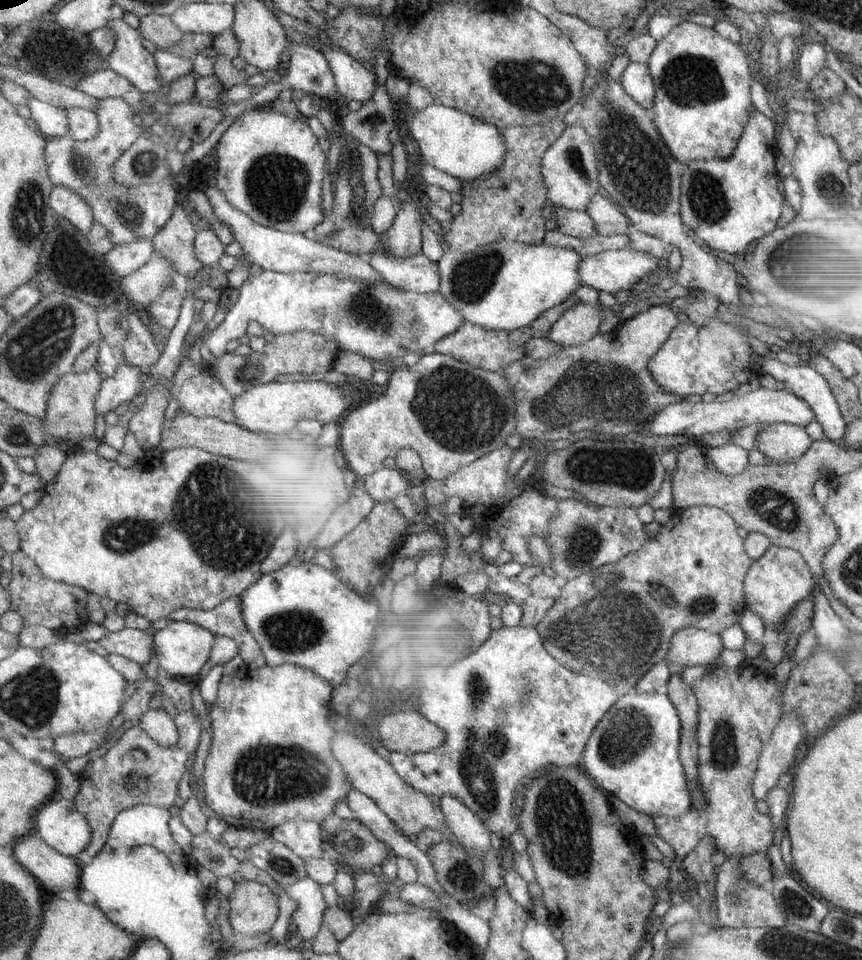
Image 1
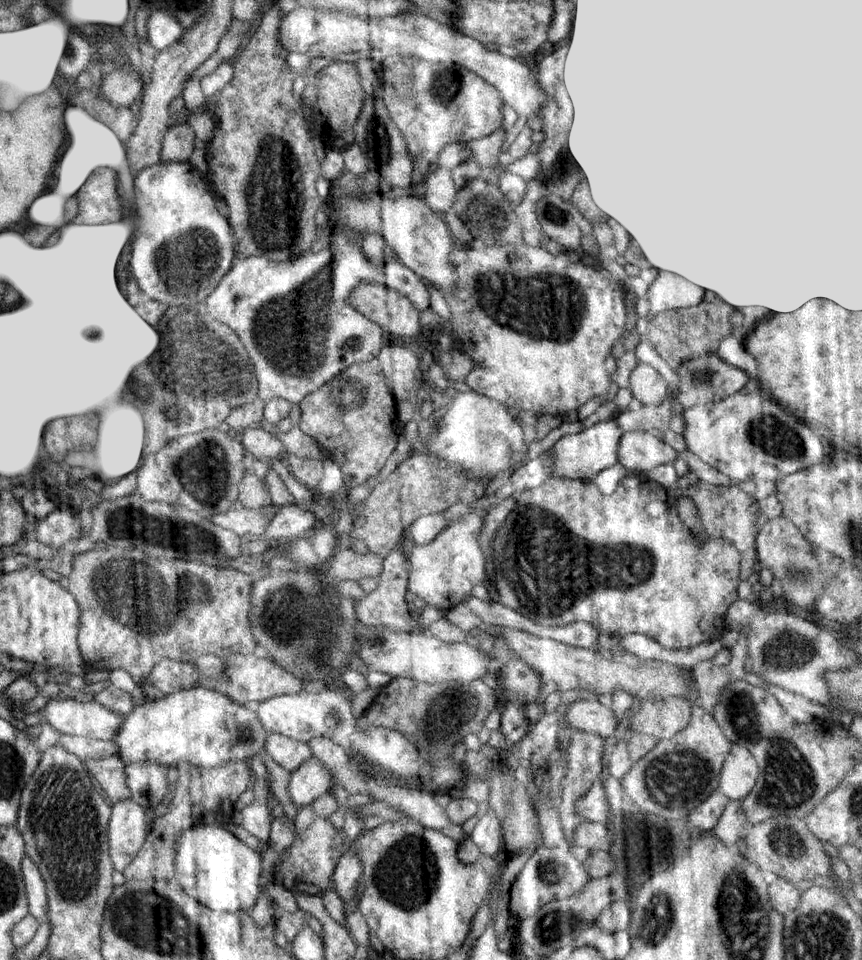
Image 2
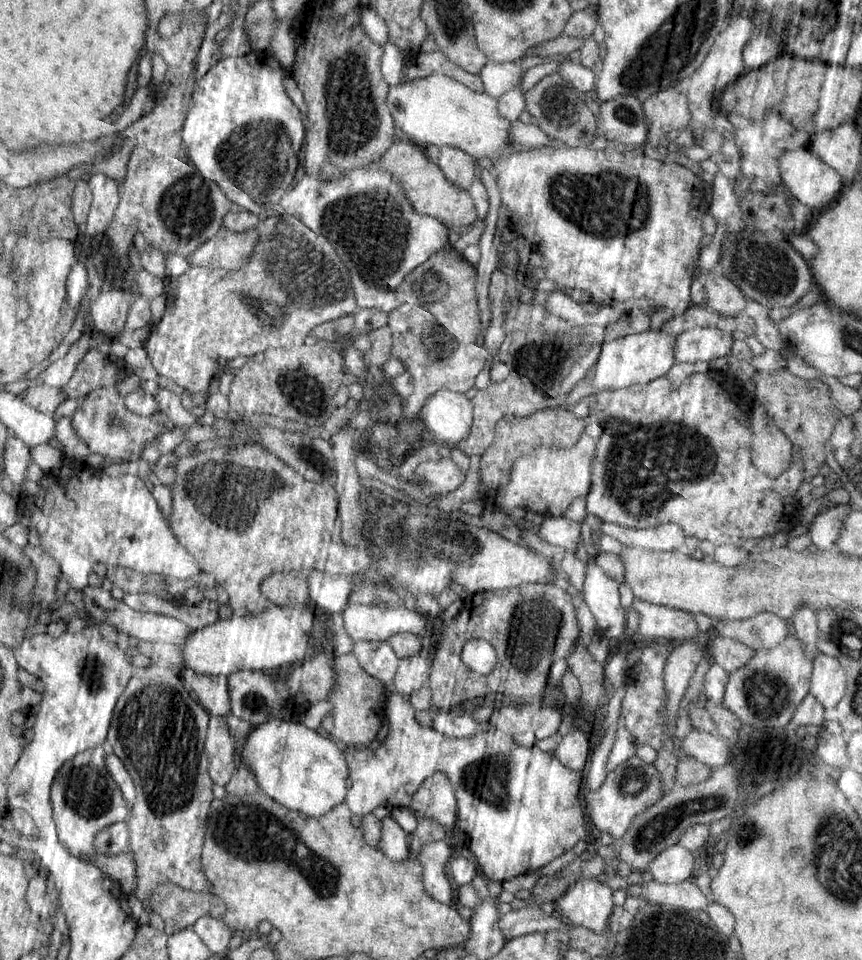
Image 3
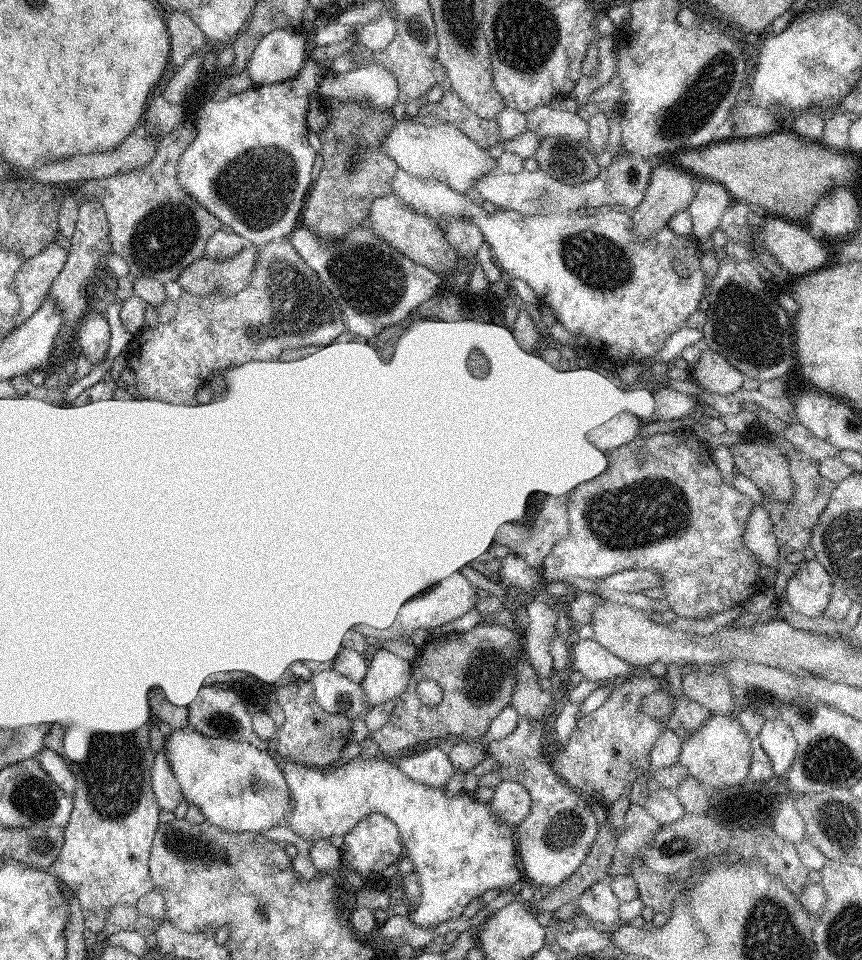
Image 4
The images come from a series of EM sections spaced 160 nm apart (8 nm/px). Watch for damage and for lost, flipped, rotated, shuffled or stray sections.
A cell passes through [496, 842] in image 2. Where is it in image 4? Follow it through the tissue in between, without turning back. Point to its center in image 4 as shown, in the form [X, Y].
[511, 801]

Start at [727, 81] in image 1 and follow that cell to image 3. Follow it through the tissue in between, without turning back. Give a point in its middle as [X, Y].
[95, 789]

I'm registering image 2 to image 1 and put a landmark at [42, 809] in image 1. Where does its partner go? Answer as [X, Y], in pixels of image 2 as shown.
[778, 318]

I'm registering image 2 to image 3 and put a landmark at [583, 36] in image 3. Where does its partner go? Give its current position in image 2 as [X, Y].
[510, 141]

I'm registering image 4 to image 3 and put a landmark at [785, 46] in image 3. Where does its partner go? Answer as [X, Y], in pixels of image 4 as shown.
[796, 117]

